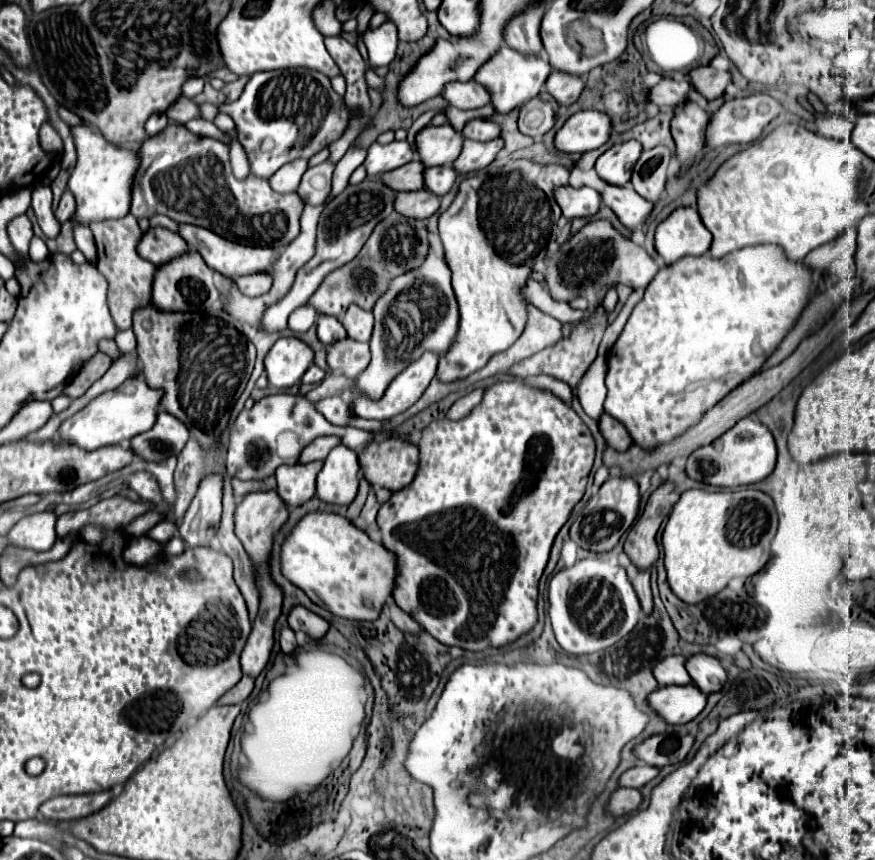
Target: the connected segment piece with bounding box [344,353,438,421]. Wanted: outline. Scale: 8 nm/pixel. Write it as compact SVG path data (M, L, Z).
M424 353L418 361L410 363L408 369L404 369L404 371L402 371L402 373L390 383L390 387L386 389L386 393L384 393L382 399L378 399L378 401L370 401L368 397L356 393L354 387L350 387L350 389L344 393L344 399L346 399L348 403L352 401L354 411L356 411L358 417L364 417L364 419L378 419L378 421L384 421L384 419L396 417L396 415L404 413L408 407L412 407L412 405L422 397L424 389L430 385L432 377L436 375L436 365L438 365L438 357L436 357L436 353Z

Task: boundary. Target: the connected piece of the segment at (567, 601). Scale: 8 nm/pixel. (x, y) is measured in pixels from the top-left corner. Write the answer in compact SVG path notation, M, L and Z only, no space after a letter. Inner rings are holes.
M582 559L574 567L558 571L550 581L548 595L550 595L548 613L550 613L550 621L552 621L556 641L570 655L594 653L594 651L602 651L602 649L614 645L624 635L628 635L636 627L638 619L642 617L640 601L638 601L638 597L634 593L632 583L628 581L626 571L620 565L602 561L602 559Z

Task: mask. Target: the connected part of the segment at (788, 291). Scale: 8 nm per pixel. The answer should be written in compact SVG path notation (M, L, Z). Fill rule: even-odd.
M778 245L744 247L744 249L728 253L724 259L712 259L708 253L700 257L682 257L682 261L676 261L676 265L662 267L652 279L652 283L646 287L646 295L634 307L622 335L618 337L618 341L608 353L608 375L606 375L608 395L604 401L604 411L610 413L614 419L618 419L628 429L634 443L644 445L644 449L656 449L656 445L662 445L664 441L684 433L688 425L696 425L696 421L700 421L700 417L704 417L704 413L712 409L716 401L722 401L742 381L758 373L760 367L766 363L766 359L782 343L782 339L794 329L798 317L802 315L810 299L812 299L812 273L808 273L808 269L800 269L800 261L788 261L788 257L784 257L784 249L780 249Z

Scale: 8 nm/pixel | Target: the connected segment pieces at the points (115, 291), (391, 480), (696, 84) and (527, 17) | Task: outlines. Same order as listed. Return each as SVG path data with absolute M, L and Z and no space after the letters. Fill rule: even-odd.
M132 215L122 217L120 221L92 221L90 225L96 247L98 247L98 263L96 267L108 281L108 307L112 313L112 321L116 321L116 329L124 331L132 327L132 313L138 307L150 303L152 293L152 277L156 267L150 261L144 261L136 253L136 245L142 237L138 221Z
M402 439L372 441L358 461L368 483L398 491L412 481L418 469L418 447Z
M696 67L690 71L692 89L696 89L698 95L702 95L706 101L718 99L724 95L726 85L730 83L728 71L716 71L712 67Z
M536 3L522 15L516 15L506 25L506 41L512 49L524 55L540 55L542 41L540 41L540 21L544 15L544 5Z

